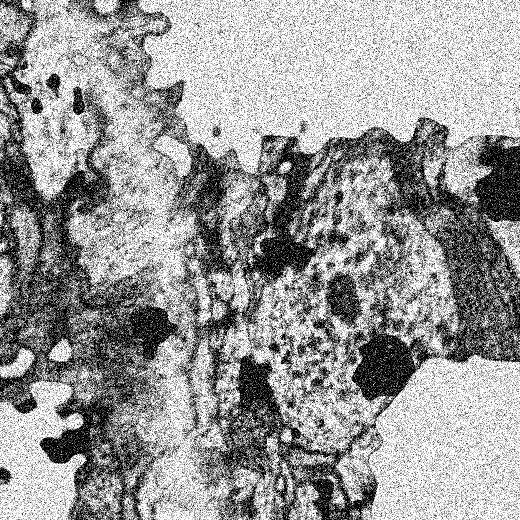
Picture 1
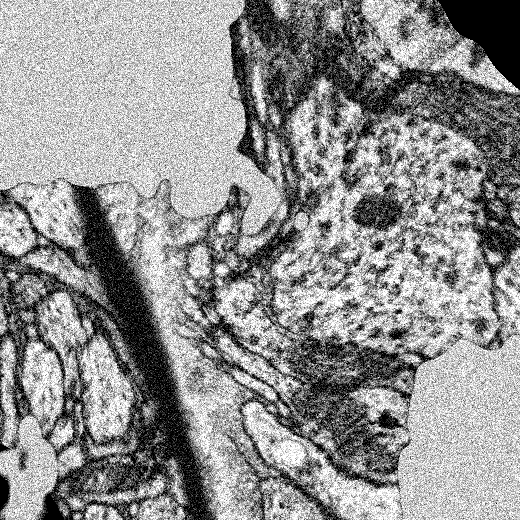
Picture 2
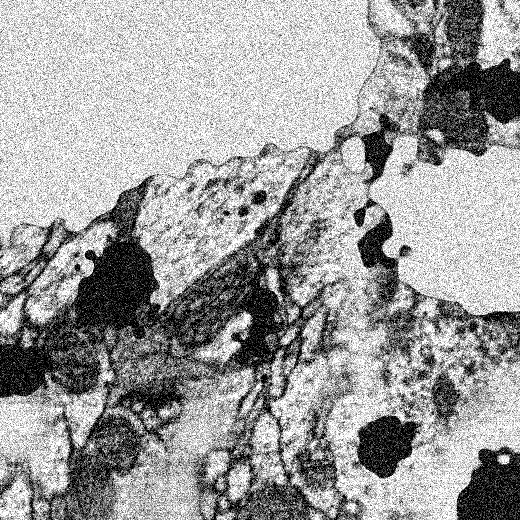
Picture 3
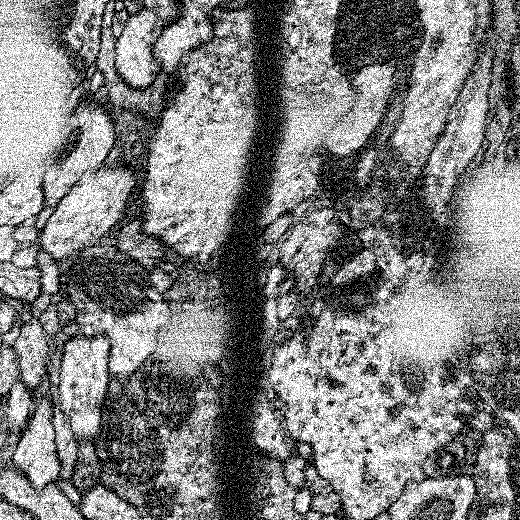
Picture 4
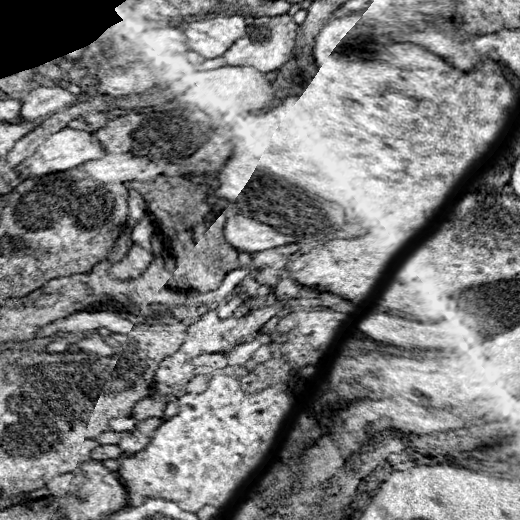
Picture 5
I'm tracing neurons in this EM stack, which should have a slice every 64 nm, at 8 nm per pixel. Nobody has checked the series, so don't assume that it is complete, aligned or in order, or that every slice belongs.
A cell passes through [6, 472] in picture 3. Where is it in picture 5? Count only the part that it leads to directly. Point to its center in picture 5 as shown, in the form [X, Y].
[3, 110]

